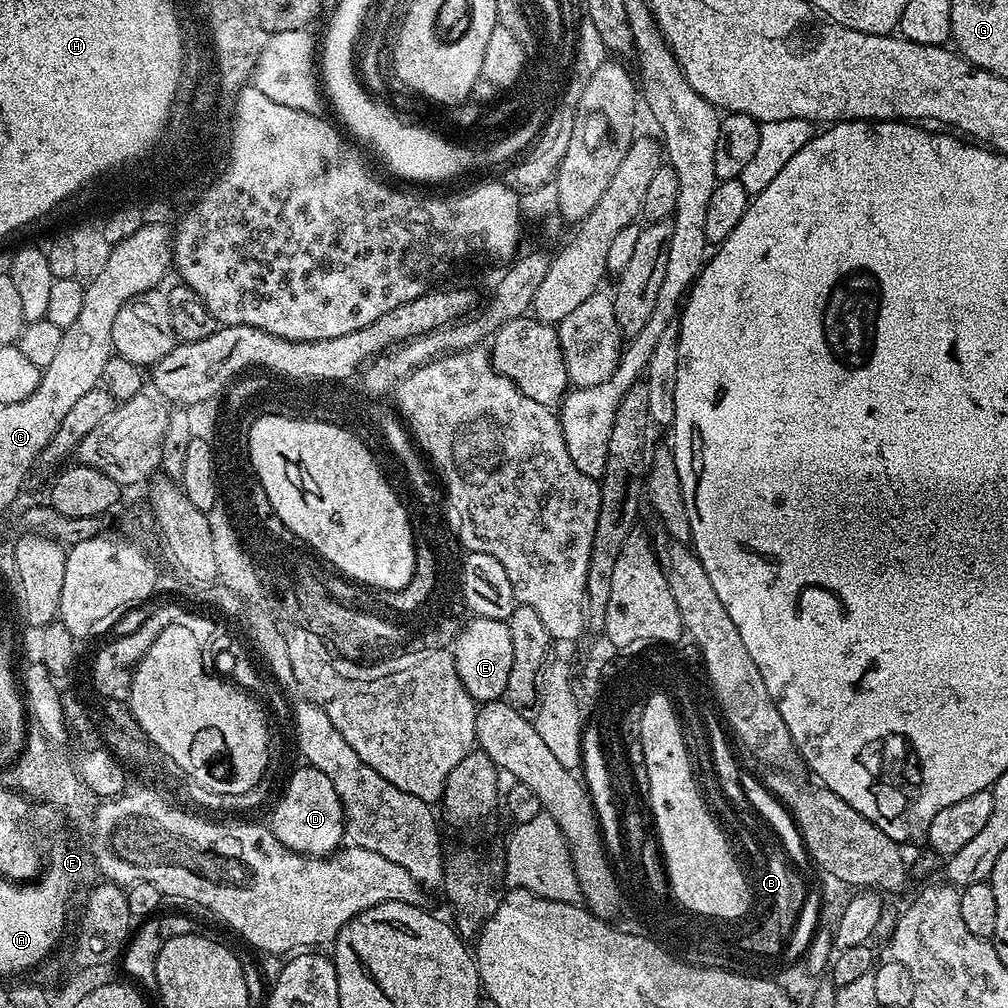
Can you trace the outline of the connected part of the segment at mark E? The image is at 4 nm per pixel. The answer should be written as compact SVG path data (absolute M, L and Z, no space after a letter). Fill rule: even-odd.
M472 616L469 621L469 624L465 623L461 627L460 633L456 635L456 642L450 649L458 678L462 678L462 686L466 686L473 700L499 700L506 690L506 682L510 682L510 662L514 658L508 621L481 616Z

